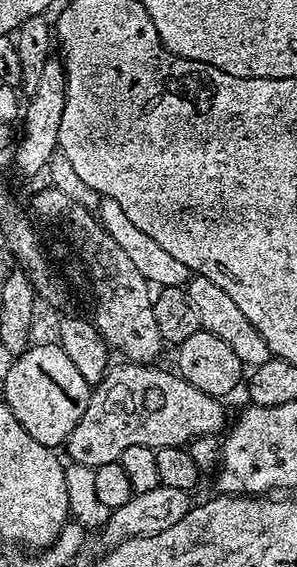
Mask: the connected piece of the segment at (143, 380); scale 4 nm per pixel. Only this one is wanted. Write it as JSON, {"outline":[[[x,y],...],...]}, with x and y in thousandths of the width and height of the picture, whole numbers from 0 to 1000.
{"outline":[[[512,640],[404,642],[418,644],[380,642],[337,677],[310,686],[310,700],[296,705],[276,739],[263,739],[263,753],[249,753],[226,774],[222,794],[246,815],[323,827],[337,820],[401,815],[424,788],[505,788],[522,794],[589,785],[620,788],[657,771],[710,771],[758,755],[754,721],[741,716],[751,713],[731,702],[667,690],[667,683],[626,675],[603,656],[562,658],[552,651],[522,651],[529,646]]]}

